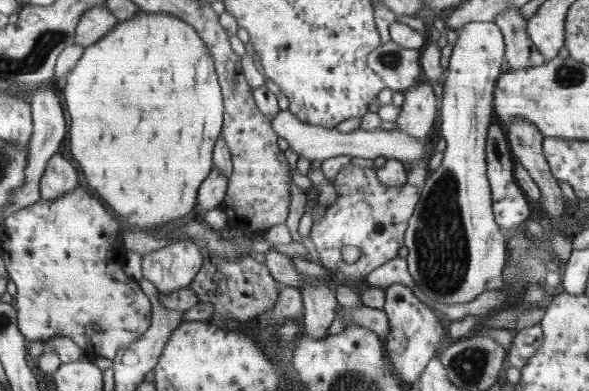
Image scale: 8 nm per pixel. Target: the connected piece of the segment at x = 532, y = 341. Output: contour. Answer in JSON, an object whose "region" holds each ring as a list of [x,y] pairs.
{"region":[[[541,324],[517,332],[508,349],[509,365],[522,369],[542,347],[544,338],[545,333]]]}

